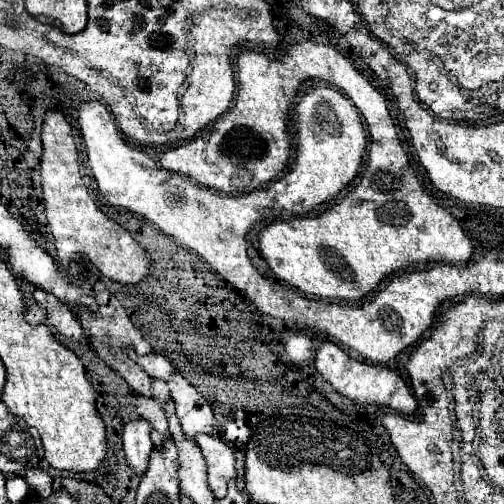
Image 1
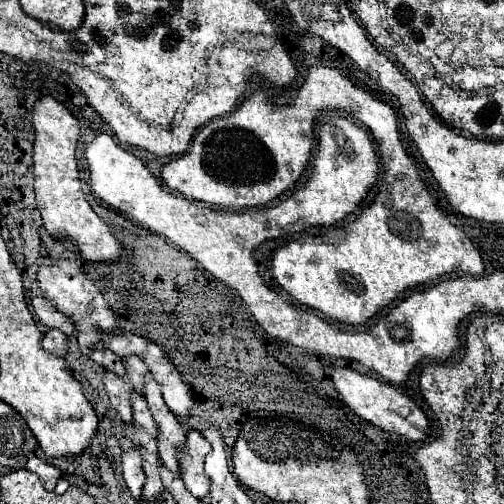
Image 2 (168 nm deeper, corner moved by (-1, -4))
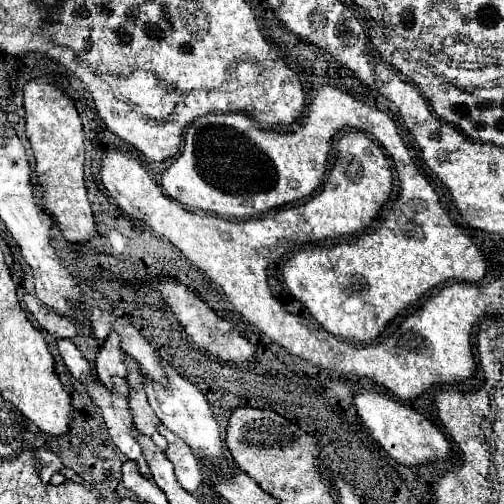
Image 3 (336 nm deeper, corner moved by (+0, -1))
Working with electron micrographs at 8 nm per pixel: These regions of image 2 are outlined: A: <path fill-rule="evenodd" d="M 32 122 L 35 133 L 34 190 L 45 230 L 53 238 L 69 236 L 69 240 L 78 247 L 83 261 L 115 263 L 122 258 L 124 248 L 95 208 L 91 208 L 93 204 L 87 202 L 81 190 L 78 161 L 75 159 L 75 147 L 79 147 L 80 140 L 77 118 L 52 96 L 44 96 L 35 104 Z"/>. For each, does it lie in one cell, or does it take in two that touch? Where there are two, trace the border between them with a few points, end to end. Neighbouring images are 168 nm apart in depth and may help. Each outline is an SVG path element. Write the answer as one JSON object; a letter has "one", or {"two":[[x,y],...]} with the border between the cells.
{"A":"one"}

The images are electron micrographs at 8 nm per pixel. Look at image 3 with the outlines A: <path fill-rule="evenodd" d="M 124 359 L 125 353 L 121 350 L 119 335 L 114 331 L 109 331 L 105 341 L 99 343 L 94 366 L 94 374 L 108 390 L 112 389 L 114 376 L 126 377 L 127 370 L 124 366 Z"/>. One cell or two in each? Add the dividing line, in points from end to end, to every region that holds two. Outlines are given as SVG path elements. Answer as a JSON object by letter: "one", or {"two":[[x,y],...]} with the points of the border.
{"A":"one"}

